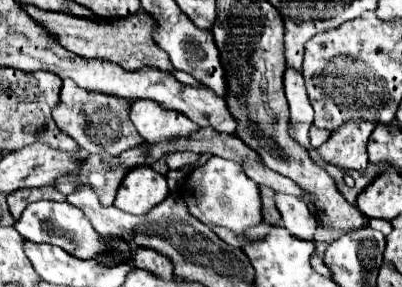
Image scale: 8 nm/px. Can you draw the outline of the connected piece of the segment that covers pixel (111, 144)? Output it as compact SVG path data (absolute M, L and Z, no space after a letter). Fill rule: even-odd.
M64 79L62 89L60 89L60 101L52 109L52 117L54 117L56 125L66 135L70 135L78 143L78 147L84 149L86 153L120 155L122 151L144 143L140 133L132 125L128 111L130 111L128 99L100 93L100 91L88 91L88 89L78 87L72 79Z

